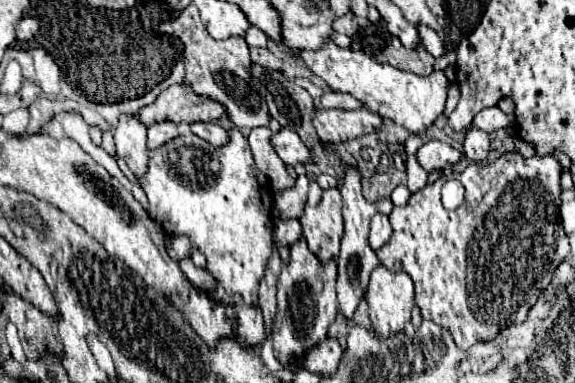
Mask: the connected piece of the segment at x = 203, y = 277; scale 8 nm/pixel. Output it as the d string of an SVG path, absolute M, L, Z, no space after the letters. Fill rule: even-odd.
M184 258L178 264L180 264L182 272L190 278L190 282L194 282L200 290L206 290L206 292L214 292L216 290L216 280L204 268L196 268L190 258Z

